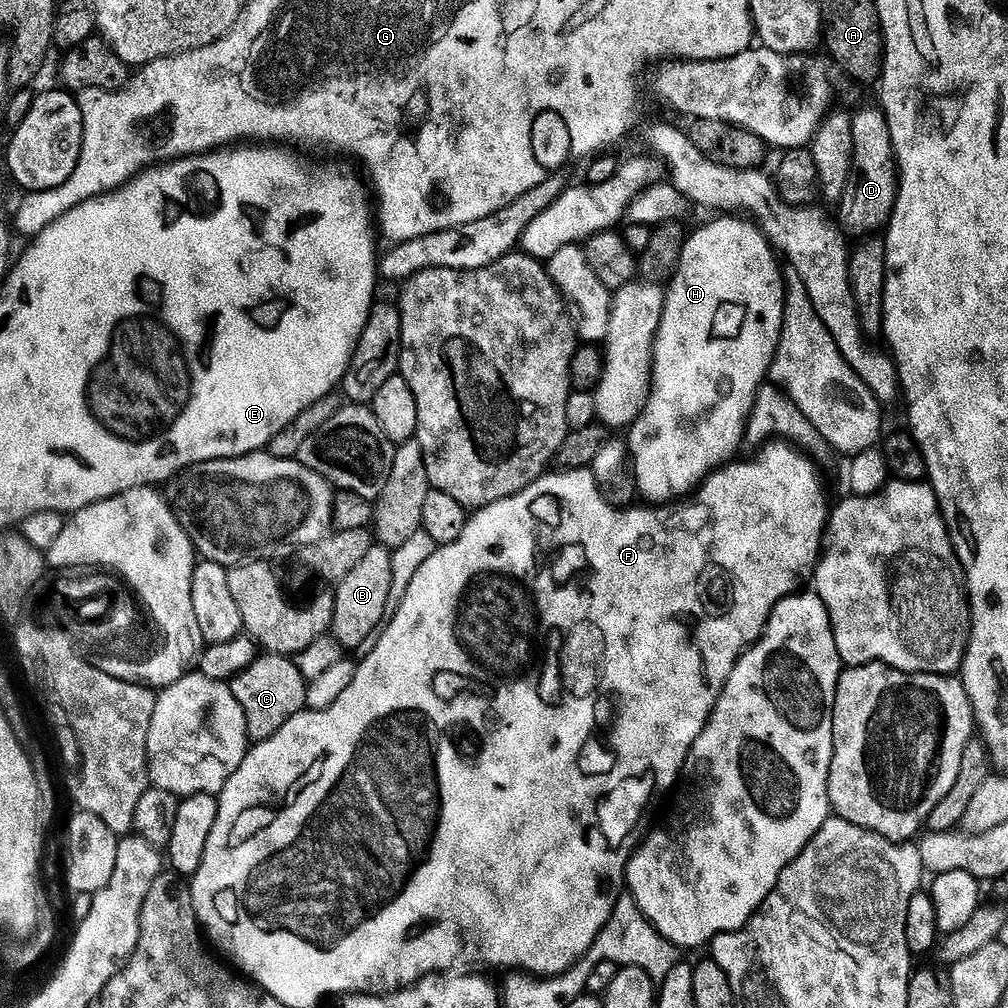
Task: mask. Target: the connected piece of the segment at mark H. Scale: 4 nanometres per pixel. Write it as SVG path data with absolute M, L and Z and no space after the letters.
M720 214L717 220L704 224L687 233L684 245L680 251L680 260L666 284L664 294L664 309L658 322L656 337L652 343L652 374L648 397L642 406L642 410L631 424L627 425L626 447L630 453L630 472L636 479L636 488L645 496L645 501L653 505L666 504L677 498L684 498L695 489L696 485L710 472L729 463L737 455L736 452L746 440L746 429L748 427L748 415L752 409L752 403L756 397L756 391L760 385L765 383L768 367L772 365L772 359L778 346L780 331L784 325L784 297L786 295L786 283L784 276L780 273L780 264L777 253L759 226L748 218L741 218L736 214Z

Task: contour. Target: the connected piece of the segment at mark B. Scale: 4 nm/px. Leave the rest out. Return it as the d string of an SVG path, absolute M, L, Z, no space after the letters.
M373 542L370 550L366 550L365 556L350 570L350 574L335 581L336 593L333 594L333 604L330 605L332 614L330 635L338 641L341 649L358 647L364 639L367 641L381 627L386 616L386 597L390 594L391 557L389 549Z

